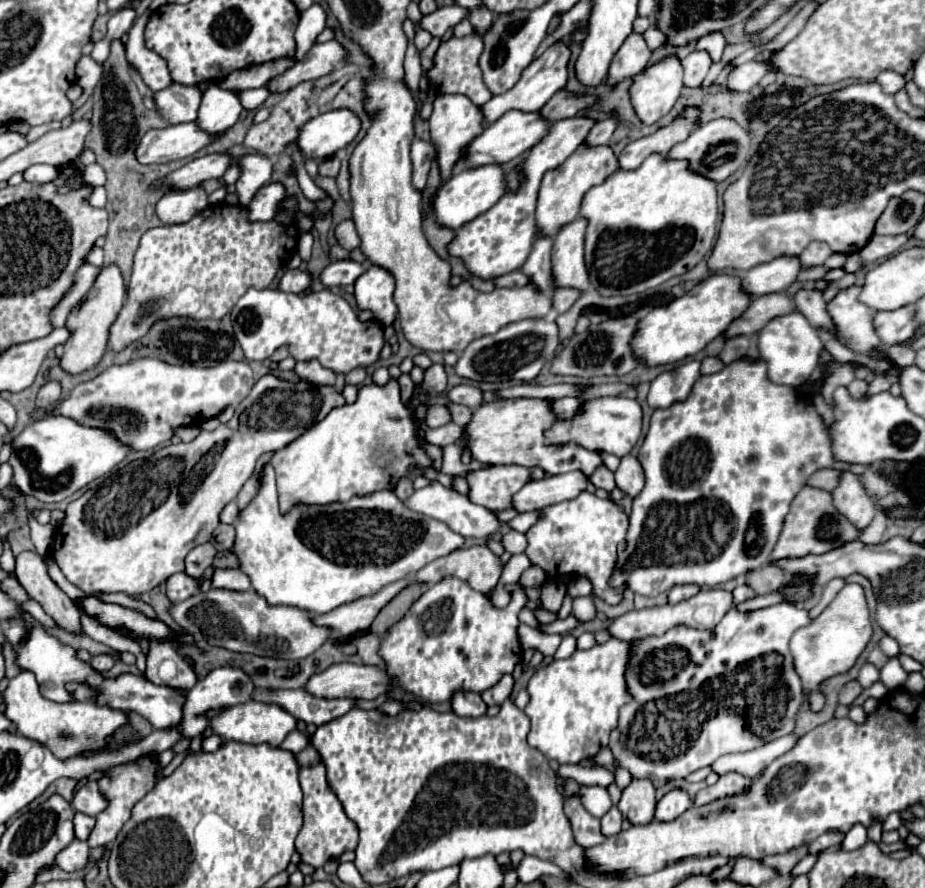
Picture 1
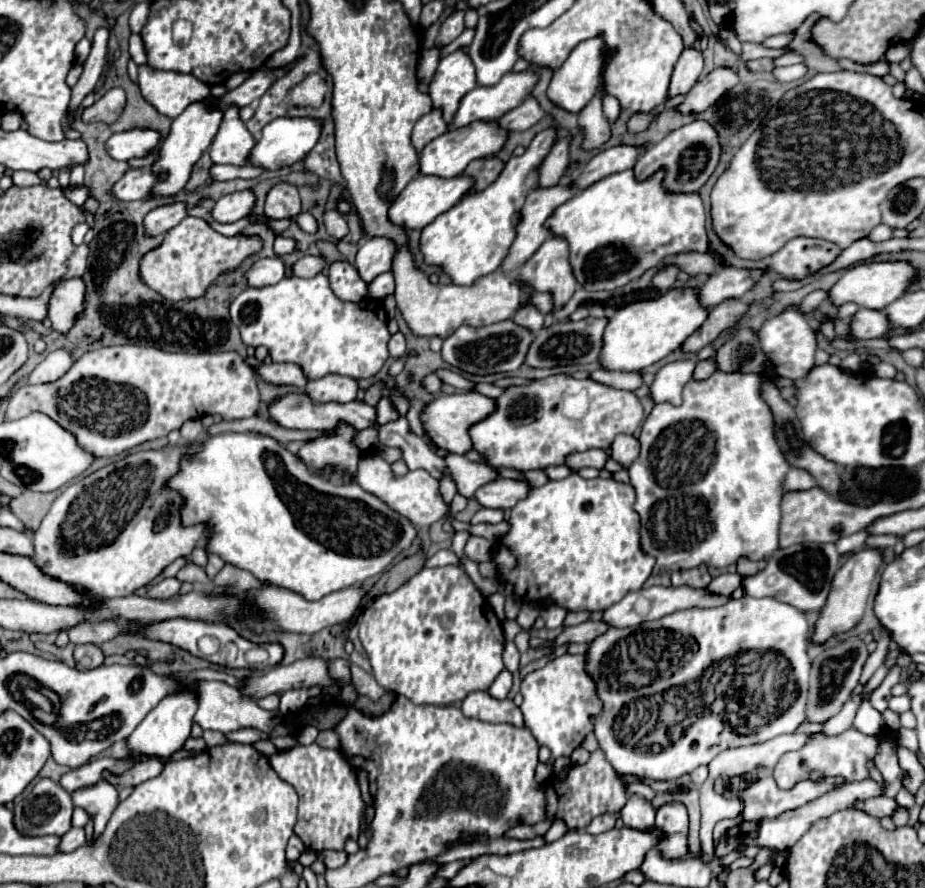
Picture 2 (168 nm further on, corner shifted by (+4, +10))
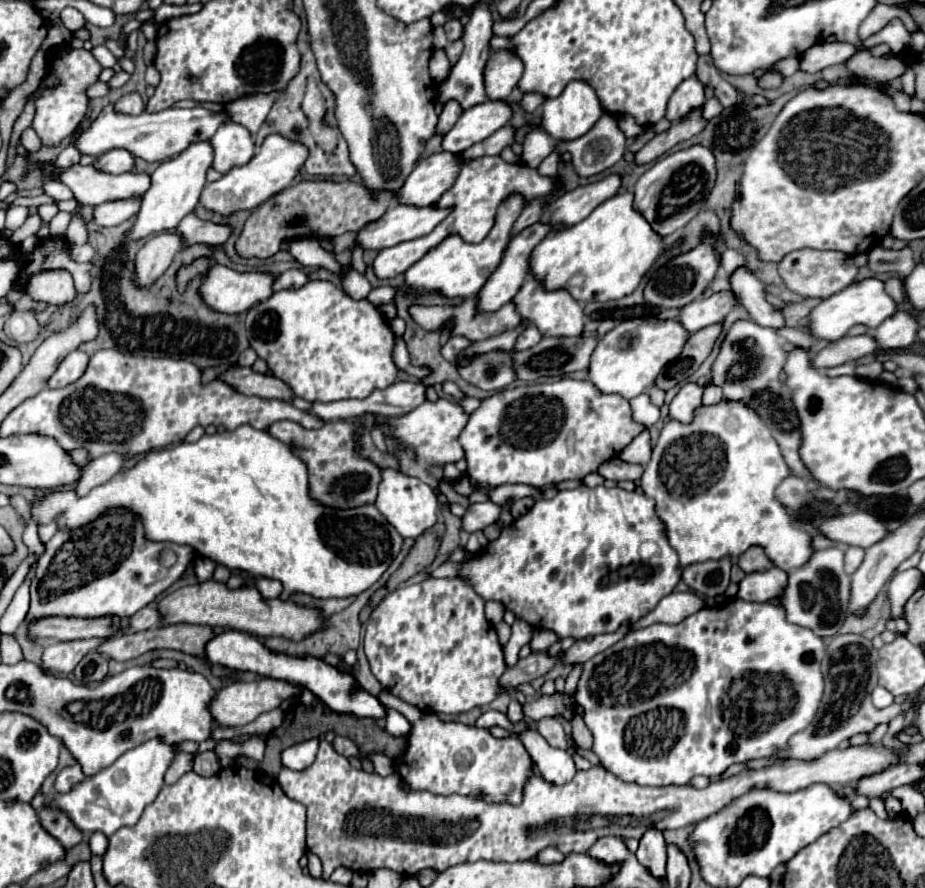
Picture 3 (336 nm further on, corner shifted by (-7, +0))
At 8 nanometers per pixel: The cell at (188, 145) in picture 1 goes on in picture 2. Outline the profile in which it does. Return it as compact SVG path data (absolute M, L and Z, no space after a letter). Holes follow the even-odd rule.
M133 128L127 132L113 134L107 140L107 152L115 160L131 160L131 158L141 158L149 150L153 150L159 142L163 140L159 130L153 128Z

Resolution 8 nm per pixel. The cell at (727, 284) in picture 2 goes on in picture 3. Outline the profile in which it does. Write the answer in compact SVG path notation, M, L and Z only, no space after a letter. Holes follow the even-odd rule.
M720 292L712 294L708 298L700 298L684 306L678 314L678 322L686 326L688 334L694 334L710 324L722 322L722 318L734 308L734 294L732 292Z

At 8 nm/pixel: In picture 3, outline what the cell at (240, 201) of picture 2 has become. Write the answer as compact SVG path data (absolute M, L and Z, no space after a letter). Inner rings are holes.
M188 214L178 226L176 234L182 240L182 248L194 246L194 244L222 244L230 236L230 226L220 226L214 222L204 222L196 218L196 214Z

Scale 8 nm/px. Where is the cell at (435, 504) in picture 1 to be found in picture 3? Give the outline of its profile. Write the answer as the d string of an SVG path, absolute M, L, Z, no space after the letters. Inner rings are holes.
M384 468L382 470L382 484L378 488L378 498L376 498L376 508L380 514L402 534L402 538L418 538L422 532L432 528L438 520L438 500L434 490L420 482L418 478L410 478L406 474L400 474L396 470Z

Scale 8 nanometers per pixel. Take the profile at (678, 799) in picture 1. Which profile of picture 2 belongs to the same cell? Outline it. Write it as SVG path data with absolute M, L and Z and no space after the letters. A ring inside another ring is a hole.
M667 802L659 806L655 826L665 832L665 838L659 840L657 850L663 858L679 858L687 852L687 810L683 802Z

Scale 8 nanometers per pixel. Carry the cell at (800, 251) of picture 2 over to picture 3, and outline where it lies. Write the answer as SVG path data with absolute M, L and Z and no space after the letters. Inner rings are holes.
M802 248L802 250L786 254L778 270L790 290L798 292L804 298L820 298L820 300L850 286L858 274L858 268L854 266L852 256L842 254L842 252L820 252L820 250L810 250L810 248Z

